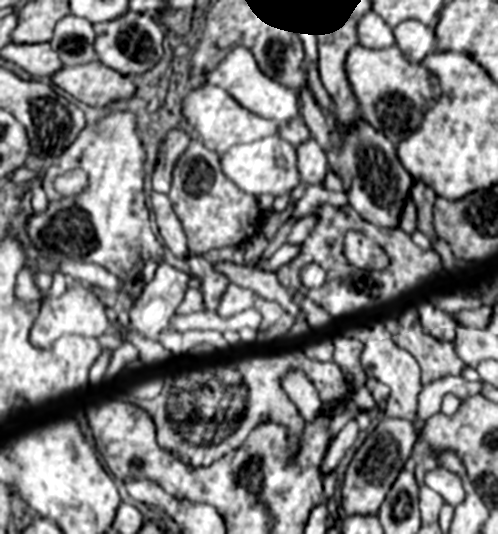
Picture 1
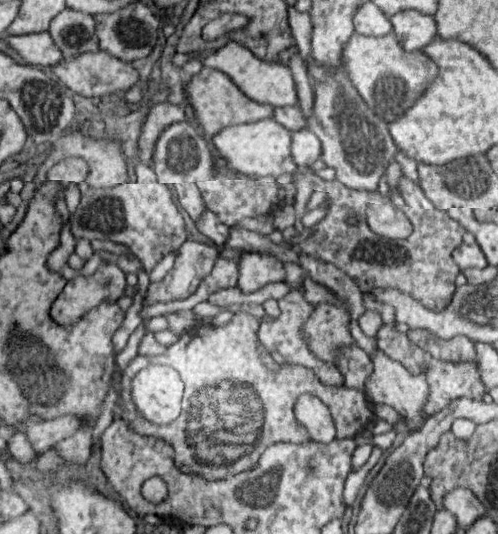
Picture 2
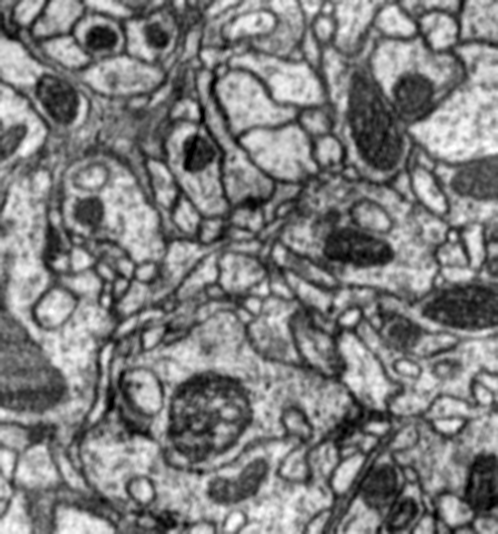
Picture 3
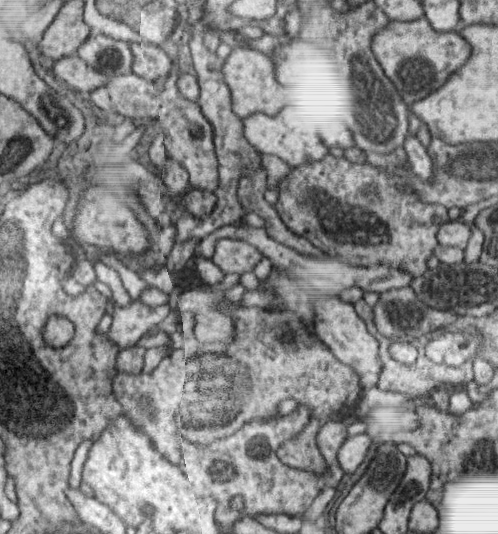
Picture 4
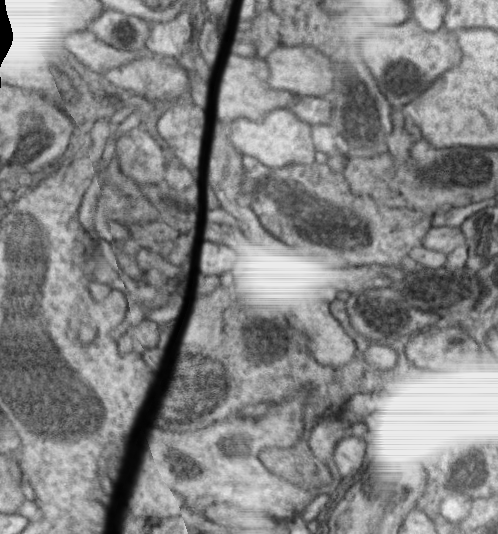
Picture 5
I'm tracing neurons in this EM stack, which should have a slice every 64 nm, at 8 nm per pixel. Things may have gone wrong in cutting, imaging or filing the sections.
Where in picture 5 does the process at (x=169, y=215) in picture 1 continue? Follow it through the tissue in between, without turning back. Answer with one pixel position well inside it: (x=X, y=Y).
(x=141, y=156)

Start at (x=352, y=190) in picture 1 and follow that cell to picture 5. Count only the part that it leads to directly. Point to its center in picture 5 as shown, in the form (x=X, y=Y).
(x=359, y=110)

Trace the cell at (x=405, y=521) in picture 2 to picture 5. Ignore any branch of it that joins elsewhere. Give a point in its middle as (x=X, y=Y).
(x=408, y=491)

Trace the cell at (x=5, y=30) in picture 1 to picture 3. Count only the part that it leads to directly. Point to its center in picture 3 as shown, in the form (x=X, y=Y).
(x=28, y=10)

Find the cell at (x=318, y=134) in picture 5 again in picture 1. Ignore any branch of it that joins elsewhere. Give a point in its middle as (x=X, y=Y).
(x=312, y=162)

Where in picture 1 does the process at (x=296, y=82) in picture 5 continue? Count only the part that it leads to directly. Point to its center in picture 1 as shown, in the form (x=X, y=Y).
(x=239, y=73)

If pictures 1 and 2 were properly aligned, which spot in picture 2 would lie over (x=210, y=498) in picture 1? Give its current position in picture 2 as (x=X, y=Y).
(x=221, y=518)

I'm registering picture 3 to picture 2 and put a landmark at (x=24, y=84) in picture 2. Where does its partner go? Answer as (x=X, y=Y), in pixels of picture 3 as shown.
(x=43, y=84)

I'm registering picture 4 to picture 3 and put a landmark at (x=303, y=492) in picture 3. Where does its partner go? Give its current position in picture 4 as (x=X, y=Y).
(x=302, y=473)

